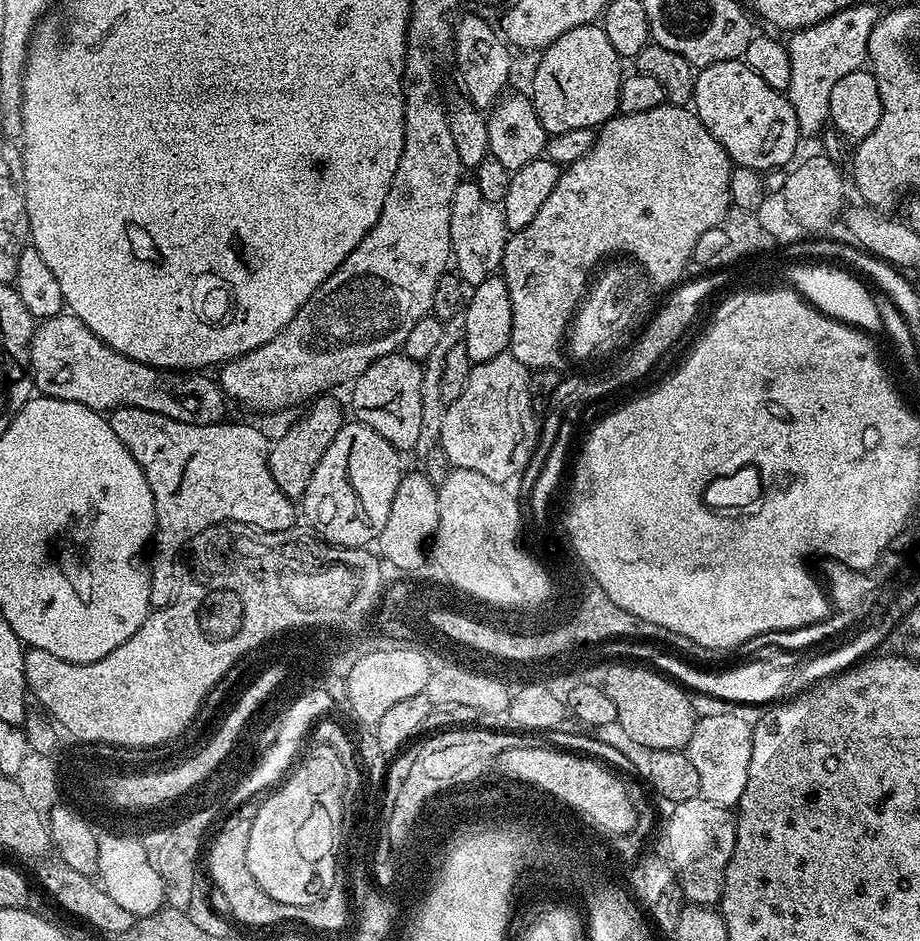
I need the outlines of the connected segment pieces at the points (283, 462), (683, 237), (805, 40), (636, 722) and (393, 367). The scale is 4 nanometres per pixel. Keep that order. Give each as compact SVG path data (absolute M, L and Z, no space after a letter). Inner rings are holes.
M321 394L307 405L308 413L301 420L296 420L269 447L268 465L270 474L274 474L274 482L278 482L278 490L293 498L303 497L306 486L310 486L310 474L314 474L314 466L322 462L322 454L326 454L326 446L334 442L334 434L346 423L346 416L335 400L335 395Z
M665 102L642 114L617 114L600 125L589 152L561 171L550 198L534 214L534 222L509 235L502 275L510 290L512 356L527 368L531 364L555 364L559 360L556 340L560 340L560 327L569 323L565 317L574 316L577 311L576 295L583 284L584 271L608 249L631 249L642 254L648 268L661 281L680 284L698 238L721 224L730 211L733 167L718 138L706 130L691 107L683 104Z
M858 2L814 26L795 29L789 35L792 37L787 37L790 86L786 95L800 123L801 133L819 133L819 128L829 123L830 90L834 90L838 78L846 78L846 74L865 67L870 30L874 30L881 15L881 9L876 9L874 5Z
M636 662L612 663L604 672L602 687L614 702L616 722L621 724L621 731L629 734L629 741L658 750L687 749L698 719L698 712L692 709L693 697L676 680L651 667Z
M403 351L391 352L388 356L378 358L367 368L366 371L351 385L352 388L352 408L356 411L355 419L361 424L370 426L390 446L394 446L401 454L410 453L415 449L418 442L418 434L422 431L422 374L423 367L415 360L410 359Z

